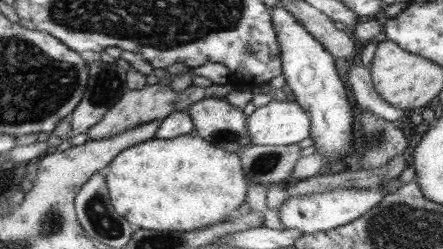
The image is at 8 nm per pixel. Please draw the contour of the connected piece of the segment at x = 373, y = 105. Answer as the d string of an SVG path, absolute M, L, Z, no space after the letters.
M352 62L350 65L347 84L350 85L350 91L361 109L372 111L380 118L391 121L398 126L401 124L405 110L392 107L379 96L372 83L369 69L364 67L361 62Z

